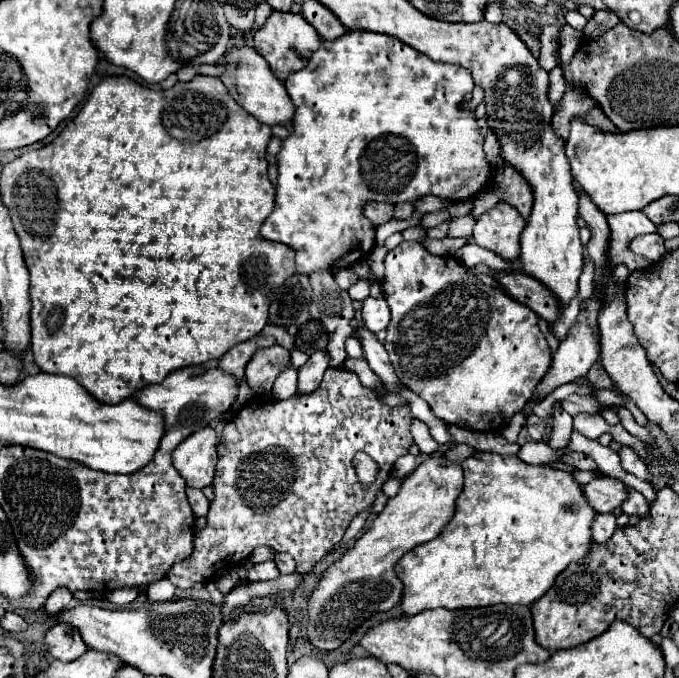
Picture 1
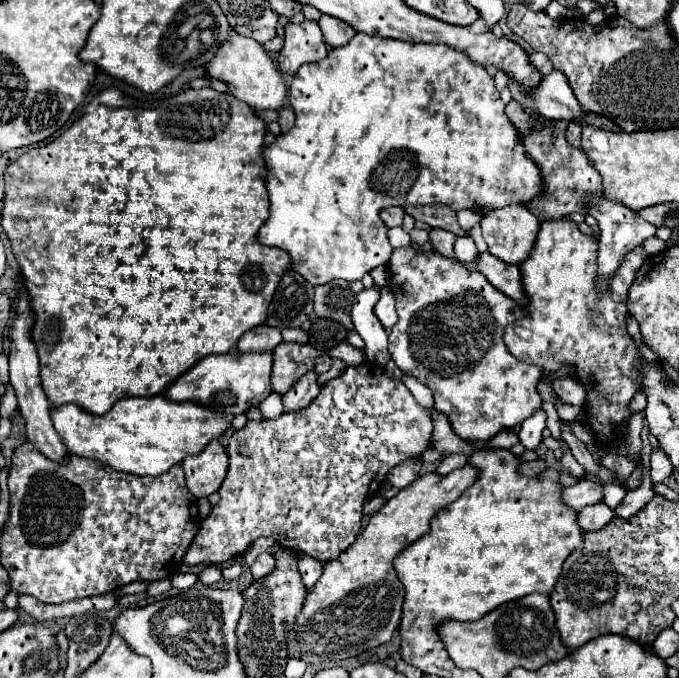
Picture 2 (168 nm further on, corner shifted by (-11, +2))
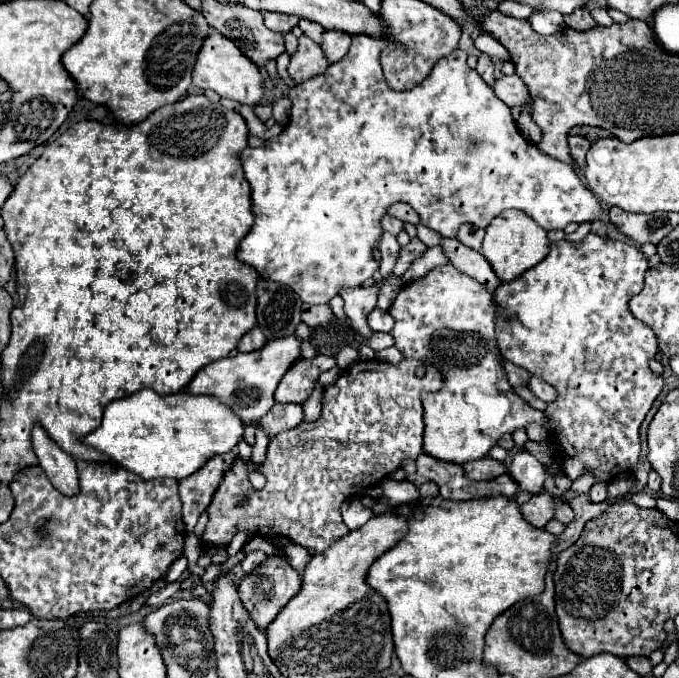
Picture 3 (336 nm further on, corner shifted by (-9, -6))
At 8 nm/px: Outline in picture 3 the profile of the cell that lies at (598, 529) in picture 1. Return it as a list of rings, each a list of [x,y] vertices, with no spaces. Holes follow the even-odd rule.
[[[559,503],[557,507],[555,507],[555,519],[559,519],[561,523],[571,523],[573,521],[573,517],[575,517],[575,513],[573,513],[573,509],[567,505],[567,503]]]

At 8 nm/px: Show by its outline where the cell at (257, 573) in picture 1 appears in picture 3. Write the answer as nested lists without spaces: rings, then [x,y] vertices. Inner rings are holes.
[[[251,551],[251,553],[247,553],[245,559],[241,561],[243,571],[245,571],[245,573],[251,573],[261,561],[265,561],[265,557],[267,557],[267,555],[265,555],[263,551]]]

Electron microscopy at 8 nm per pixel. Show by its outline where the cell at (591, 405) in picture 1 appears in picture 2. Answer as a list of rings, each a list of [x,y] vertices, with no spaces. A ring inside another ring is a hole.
[[[561,379],[561,381],[555,381],[555,383],[553,383],[553,389],[555,389],[555,393],[557,393],[565,403],[577,405],[577,407],[583,405],[585,391],[583,391],[583,387],[579,385],[579,381]]]

